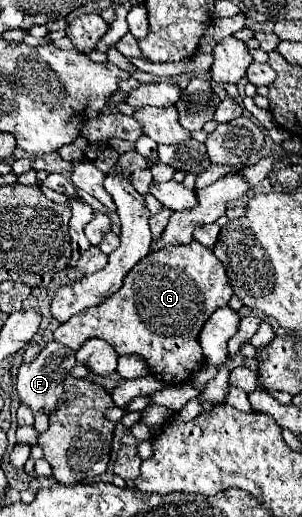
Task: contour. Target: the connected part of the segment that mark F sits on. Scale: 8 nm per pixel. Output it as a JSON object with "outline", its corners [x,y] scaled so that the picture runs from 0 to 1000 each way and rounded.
{"outline":[[[162,660],[109,702],[76,702],[63,710],[63,729],[56,729],[56,760],[63,760],[70,779],[96,783],[109,799],[123,799],[136,791],[175,795],[215,772],[209,733],[222,729],[222,721],[248,706],[248,691],[242,687],[248,687],[248,679],[222,675],[209,663]]]}

